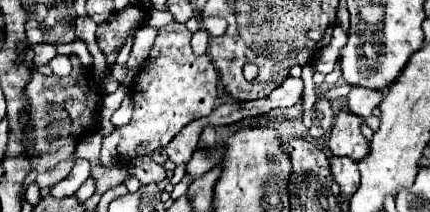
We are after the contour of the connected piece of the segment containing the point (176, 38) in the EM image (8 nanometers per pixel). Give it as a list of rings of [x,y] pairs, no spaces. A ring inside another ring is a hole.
[[[172,21],[158,31],[154,45],[148,51],[148,57],[140,67],[134,85],[130,87],[134,115],[128,125],[116,127],[122,137],[118,143],[120,155],[136,157],[142,153],[154,153],[166,147],[186,123],[212,113],[218,87],[216,69],[212,65],[210,55],[192,53],[190,37],[192,33],[186,29],[186,25],[178,21]],[[176,103],[182,103],[182,107]]]

